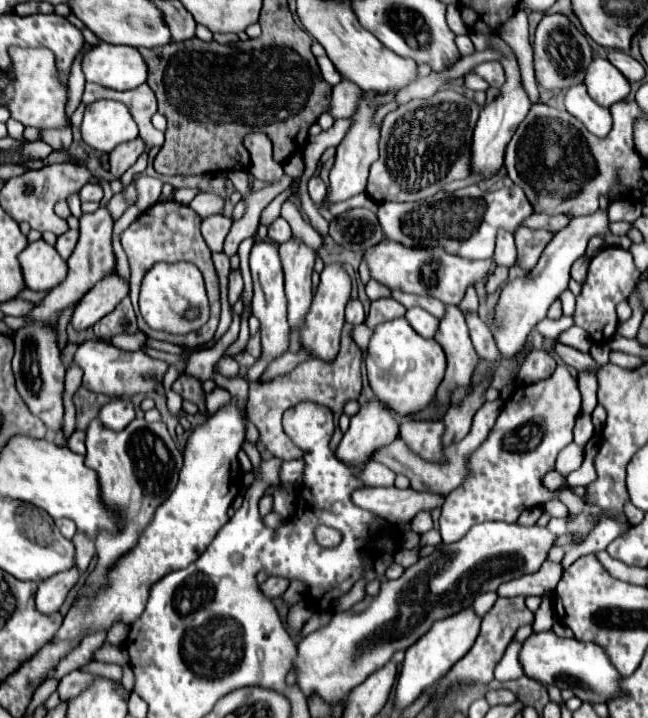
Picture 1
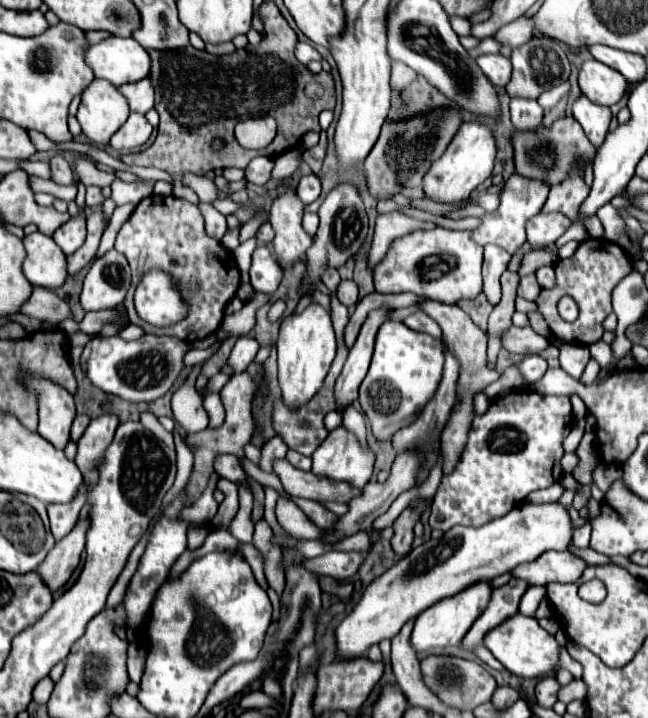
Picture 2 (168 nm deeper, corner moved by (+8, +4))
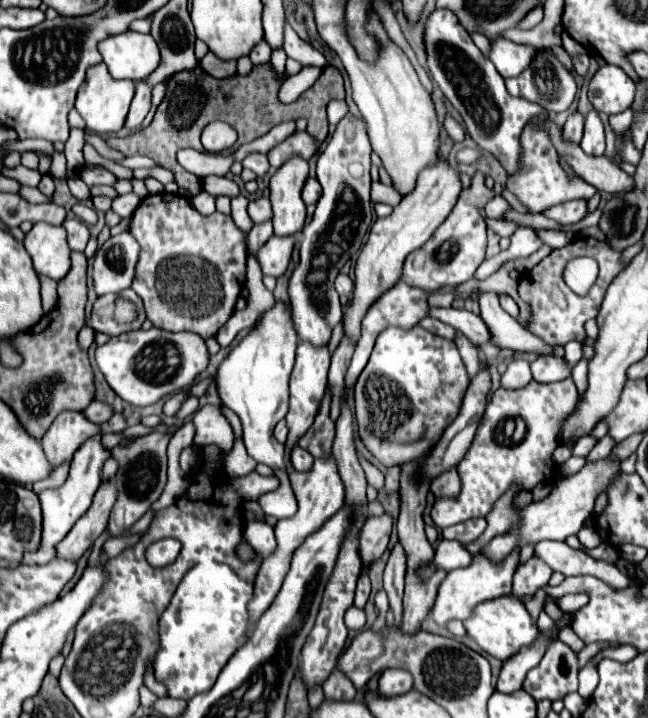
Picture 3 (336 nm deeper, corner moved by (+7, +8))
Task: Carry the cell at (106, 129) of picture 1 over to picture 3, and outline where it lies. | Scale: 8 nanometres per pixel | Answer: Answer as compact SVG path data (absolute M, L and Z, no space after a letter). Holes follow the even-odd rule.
M101 62L101 64L97 64L97 66L87 70L87 78L85 78L83 86L79 88L75 108L81 114L81 118L85 120L85 128L89 132L115 134L125 124L125 116L129 112L129 104L131 104L133 92L135 92L135 82L111 78L109 72L107 72L107 66Z

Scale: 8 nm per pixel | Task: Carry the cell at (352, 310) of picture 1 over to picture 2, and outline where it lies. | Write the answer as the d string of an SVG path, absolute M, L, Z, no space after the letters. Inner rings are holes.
M342 280L336 288L336 296L344 306L352 306L358 302L358 286L354 280Z

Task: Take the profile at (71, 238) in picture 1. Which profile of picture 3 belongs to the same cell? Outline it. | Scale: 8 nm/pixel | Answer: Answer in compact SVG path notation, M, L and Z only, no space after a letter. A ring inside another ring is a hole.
M67 218L63 222L63 228L67 230L67 242L71 250L79 250L83 252L89 240L89 228L85 222L81 222L79 218Z

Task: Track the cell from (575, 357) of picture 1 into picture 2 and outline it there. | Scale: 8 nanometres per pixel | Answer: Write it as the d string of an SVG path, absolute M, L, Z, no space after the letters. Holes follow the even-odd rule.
M510 326L502 336L500 336L500 342L502 342L502 348L512 352L512 354L520 354L520 356L526 356L526 354L538 354L542 352L544 348L548 348L548 340L540 334L536 334L530 326L526 328L518 328L518 326Z

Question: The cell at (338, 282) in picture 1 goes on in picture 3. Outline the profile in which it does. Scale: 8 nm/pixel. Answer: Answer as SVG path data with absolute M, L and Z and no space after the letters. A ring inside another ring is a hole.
M299 340L299 344L297 344L297 362L295 362L295 368L291 372L291 380L289 380L289 412L285 416L287 426L289 426L289 438L287 438L287 444L285 444L287 464L289 464L291 446L297 444L297 440L305 434L309 424L313 424L319 402L321 402L321 398L325 394L325 388L327 388L329 360L331 360L329 348L313 348L313 344L309 344L305 340Z

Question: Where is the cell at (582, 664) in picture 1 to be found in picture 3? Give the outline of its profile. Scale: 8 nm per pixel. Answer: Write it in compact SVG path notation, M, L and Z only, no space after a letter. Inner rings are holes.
M511 596L505 598L495 598L489 602L481 602L475 610L473 616L465 622L467 634L493 658L505 662L509 658L513 658L521 648L529 648L537 642L539 638L539 628L533 622L533 618L529 616L529 612L525 610L523 602Z

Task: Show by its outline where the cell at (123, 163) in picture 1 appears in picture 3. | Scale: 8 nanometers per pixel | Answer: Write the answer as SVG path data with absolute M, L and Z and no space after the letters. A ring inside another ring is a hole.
M141 80L141 84L137 84L137 88L135 88L135 98L131 102L131 110L129 110L125 128L139 130L149 108L151 108L151 88Z

